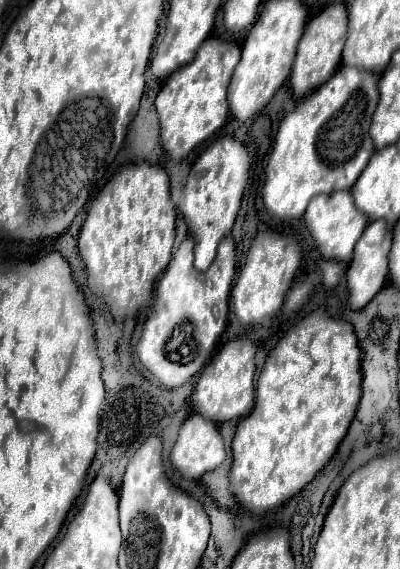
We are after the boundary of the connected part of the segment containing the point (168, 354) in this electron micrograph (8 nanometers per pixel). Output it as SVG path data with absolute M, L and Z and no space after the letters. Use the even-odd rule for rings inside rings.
M187 237L179 249L173 253L173 259L163 273L163 277L157 283L155 289L155 301L153 301L153 313L147 317L143 335L135 347L141 363L155 375L155 379L161 383L165 389L181 387L185 385L191 377L195 377L205 361L211 357L221 333L225 331L227 325L227 311L229 311L229 293L231 293L231 283L235 275L235 245L233 239L225 239L217 251L217 259L211 263L207 271L197 271L193 265L193 239Z

